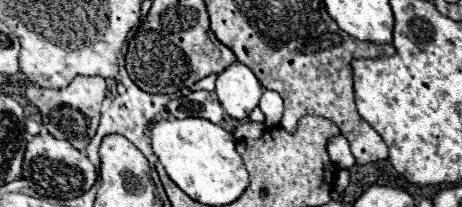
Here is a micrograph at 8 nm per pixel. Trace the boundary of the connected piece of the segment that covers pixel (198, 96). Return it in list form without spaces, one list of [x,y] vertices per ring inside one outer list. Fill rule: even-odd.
[[[192,91],[190,95],[182,95],[178,99],[172,99],[166,109],[172,113],[172,117],[184,119],[184,117],[204,117],[212,123],[222,123],[224,109],[220,107],[220,101],[212,97],[208,91]]]

